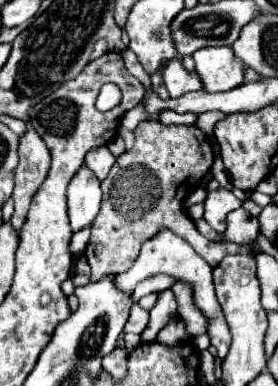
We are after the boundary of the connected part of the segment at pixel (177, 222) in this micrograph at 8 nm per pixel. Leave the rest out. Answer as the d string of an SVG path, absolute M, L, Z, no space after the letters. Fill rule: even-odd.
M144 120L134 130L134 136L136 136L136 140L134 140L132 150L118 156L118 160L112 166L108 178L102 182L102 208L100 208L96 220L92 222L92 236L90 236L90 242L86 246L86 252L84 252L86 258L88 258L88 264L92 268L90 282L96 282L106 274L120 274L120 272L130 270L134 260L138 258L140 246L146 240L150 240L150 236L154 236L154 232L160 232L162 228L170 228L170 230L178 232L178 236L182 236L186 242L190 242L190 246L202 258L206 258L206 262L212 268L218 266L226 254L256 256L256 254L262 252L256 242L250 244L250 246L240 246L240 244L226 242L226 240L224 242L210 242L208 238L204 238L196 230L194 220L188 216L188 212L184 208L184 198L210 172L212 162L214 162L212 148L206 142L206 136L200 128L196 128L196 126L166 126L166 124L154 124L150 120Z

